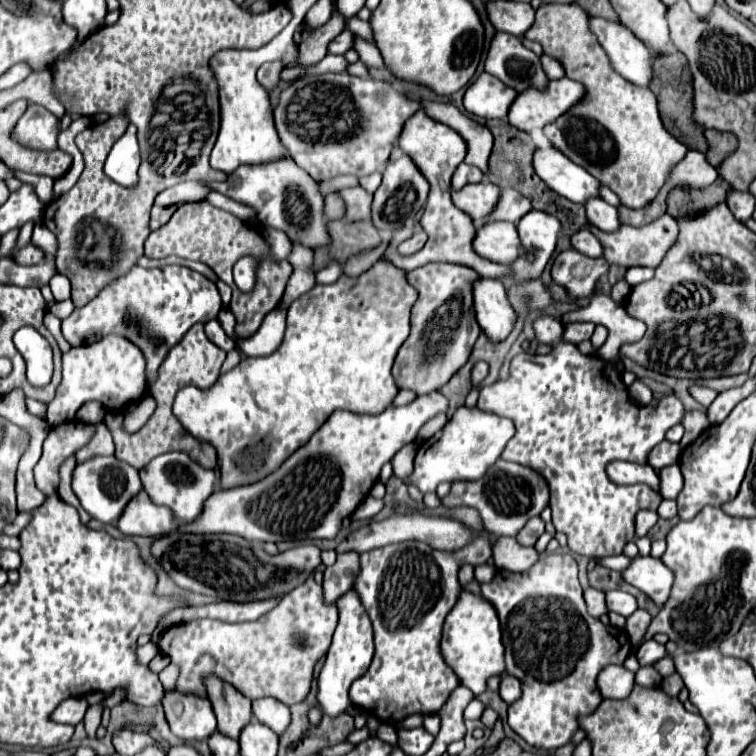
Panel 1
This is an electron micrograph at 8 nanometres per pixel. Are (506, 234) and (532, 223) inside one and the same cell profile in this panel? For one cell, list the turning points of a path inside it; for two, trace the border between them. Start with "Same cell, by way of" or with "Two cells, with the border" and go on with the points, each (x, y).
Two cells, with the border (511, 266), (518, 260), (531, 264), (536, 259), (534, 252), (528, 250), (522, 244), (516, 224)

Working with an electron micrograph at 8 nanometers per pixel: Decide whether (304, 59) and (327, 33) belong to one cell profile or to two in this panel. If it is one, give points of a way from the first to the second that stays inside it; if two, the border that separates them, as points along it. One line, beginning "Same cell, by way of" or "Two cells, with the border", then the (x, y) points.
Same cell, by way of (313, 44)

